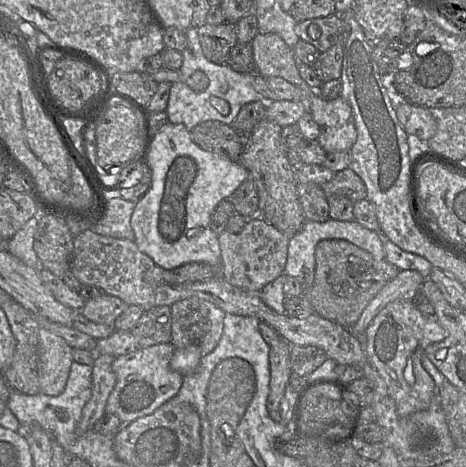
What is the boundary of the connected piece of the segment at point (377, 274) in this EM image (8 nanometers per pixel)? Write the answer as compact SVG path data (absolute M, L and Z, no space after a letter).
M342 239L320 241L315 248L315 276L310 291L310 302L315 313L351 329L376 294L400 270L385 259L376 260L372 254Z

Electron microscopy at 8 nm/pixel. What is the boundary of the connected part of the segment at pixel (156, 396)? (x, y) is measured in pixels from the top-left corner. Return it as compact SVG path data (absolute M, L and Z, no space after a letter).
M167 342L139 348L132 353L115 358L112 369L116 376L116 384L107 400L105 413L117 416L122 423L130 423L152 414L176 396L183 384L184 375L170 366L174 351L174 345Z

